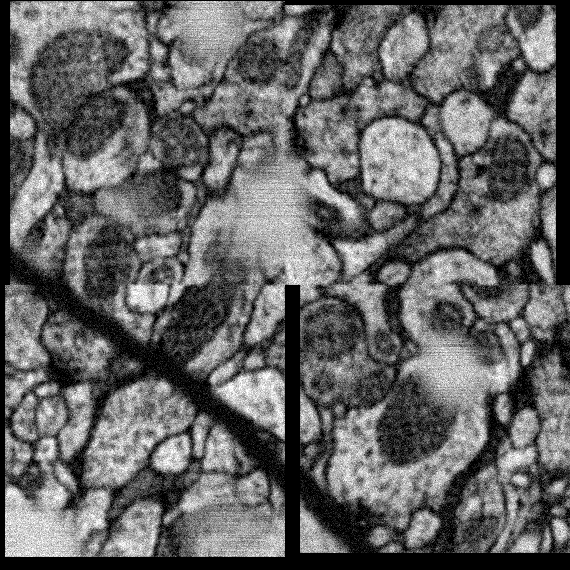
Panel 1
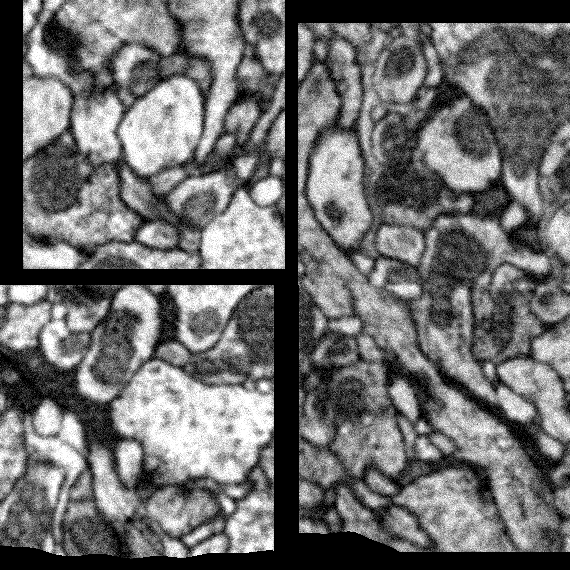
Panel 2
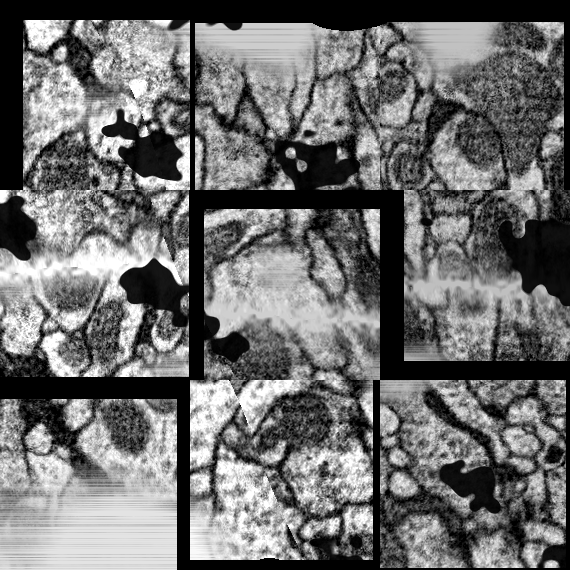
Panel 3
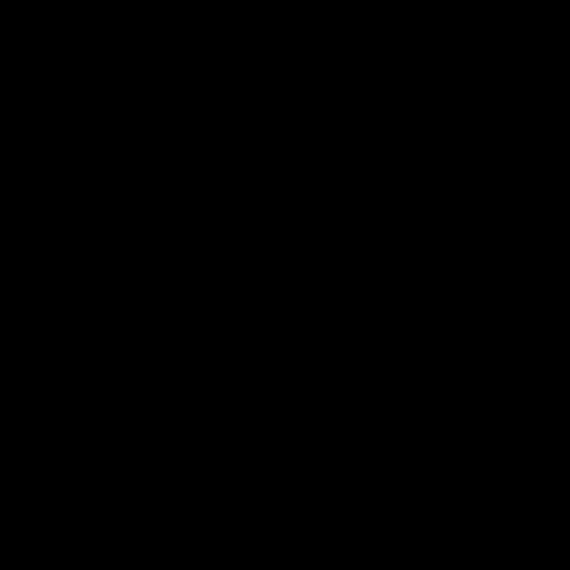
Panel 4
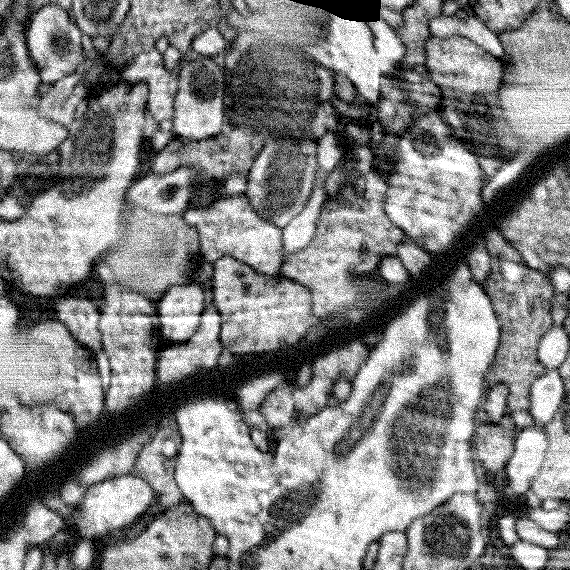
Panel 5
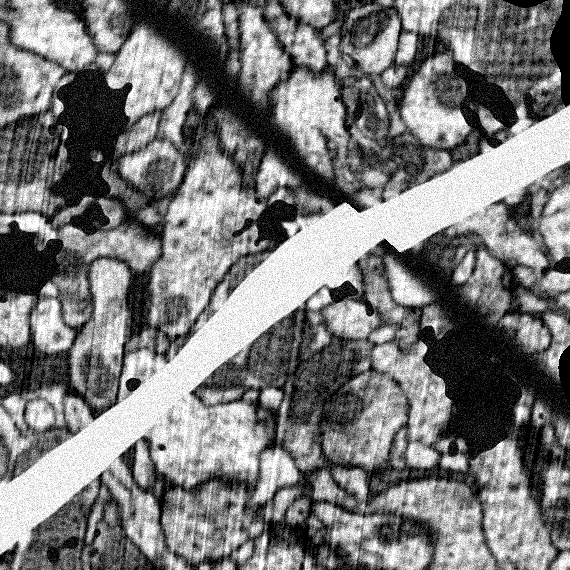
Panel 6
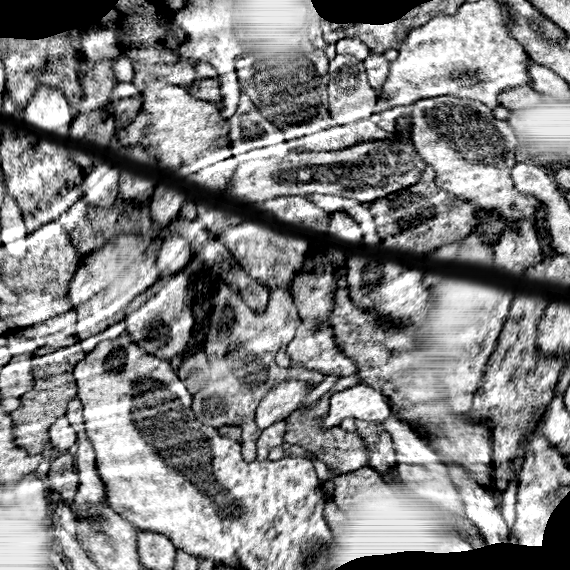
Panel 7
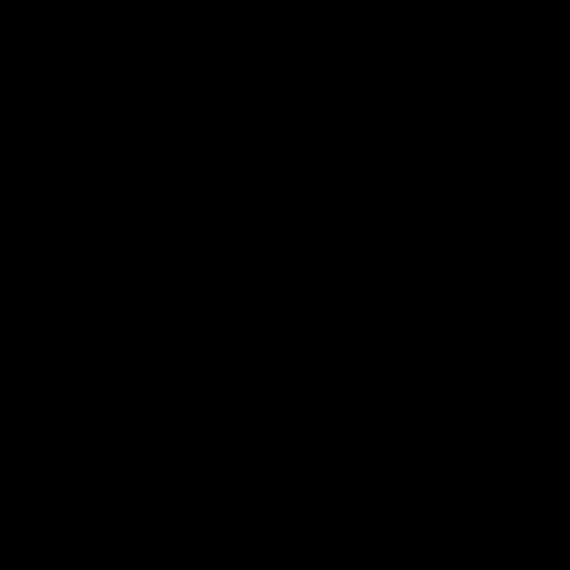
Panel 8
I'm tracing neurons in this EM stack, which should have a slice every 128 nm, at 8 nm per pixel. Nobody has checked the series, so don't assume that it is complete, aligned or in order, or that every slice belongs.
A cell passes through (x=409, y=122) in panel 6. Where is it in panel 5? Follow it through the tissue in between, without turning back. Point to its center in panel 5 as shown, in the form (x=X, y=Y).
(x=35, y=259)

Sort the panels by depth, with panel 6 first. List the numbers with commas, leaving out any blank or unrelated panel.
6, 2, 3, 1, 7, 5

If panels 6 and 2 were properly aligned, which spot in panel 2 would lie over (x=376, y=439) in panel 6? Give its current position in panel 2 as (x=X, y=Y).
(x=383, y=426)

